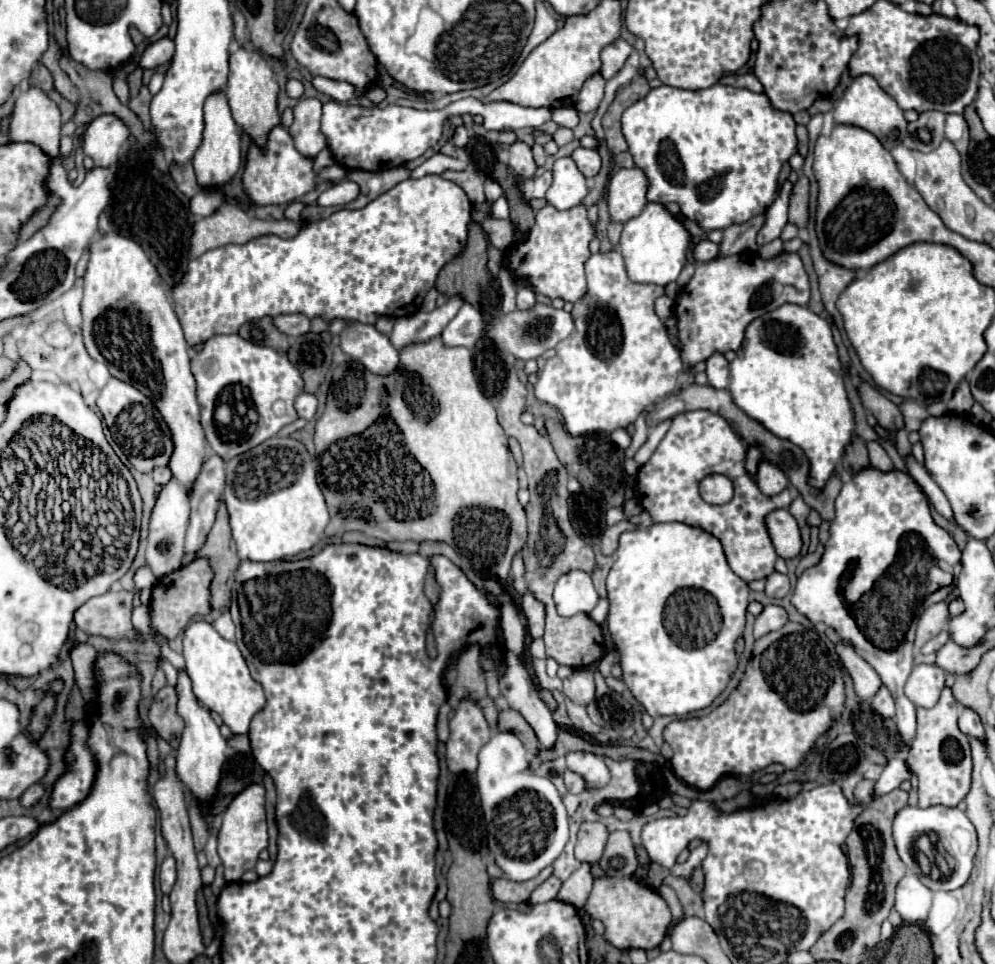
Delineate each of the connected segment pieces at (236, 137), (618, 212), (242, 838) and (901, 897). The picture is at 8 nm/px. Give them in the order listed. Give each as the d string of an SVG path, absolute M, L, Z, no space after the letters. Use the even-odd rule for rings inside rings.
M213 94L205 102L205 132L203 142L193 158L193 168L197 176L197 184L201 188L217 188L233 180L233 176L241 168L241 134L231 116L225 94Z
M619 168L609 180L607 206L611 220L627 222L629 218L637 216L647 204L647 188L649 180L641 168Z
M261 784L247 786L227 806L223 826L219 830L219 856L225 866L227 882L237 882L247 870L253 870L259 852L267 848L267 822L265 822L265 788Z
M907 874L897 884L895 894L895 908L901 914L903 922L909 924L923 924L929 914L933 892L915 876Z

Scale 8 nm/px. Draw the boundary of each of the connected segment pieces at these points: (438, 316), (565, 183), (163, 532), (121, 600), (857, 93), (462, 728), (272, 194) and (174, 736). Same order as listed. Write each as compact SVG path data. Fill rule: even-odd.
M451 296L441 308L435 308L433 312L415 312L411 316L397 318L389 334L391 344L397 350L403 350L409 344L427 342L439 336L441 330L455 318L461 306L463 306L463 300L459 296Z
M557 158L553 164L553 184L547 190L547 202L557 210L569 210L587 196L587 178L571 158Z
M169 480L165 486L161 486L161 492L157 496L157 502L151 512L149 520L149 536L147 536L147 566L153 570L157 578L177 570L183 566L183 554L185 554L185 534L189 526L189 498L181 484L175 480Z
M109 590L101 596L93 596L73 614L73 622L87 634L105 638L131 638L131 600L133 592Z
M869 74L853 78L853 82L847 88L847 92L843 94L841 102L835 106L833 118L835 118L837 124L853 124L853 126L859 126L859 128L865 128L865 130L873 132L887 150L901 144L901 140L905 138L905 130L907 130L907 120L903 118L903 110L879 86L879 82Z
M463 698L449 720L451 736L447 740L447 766L451 772L469 772L477 770L477 754L485 742L493 736L489 722L483 716L483 710L473 698Z
M277 126L269 132L269 146L261 152L251 144L247 154L247 166L243 172L243 188L255 204L285 204L301 198L317 186L317 174L313 172L313 158L307 158L297 152L293 136L283 126Z
M163 686L149 708L149 720L155 732L177 750L181 740L181 716L177 712L177 692L171 686Z

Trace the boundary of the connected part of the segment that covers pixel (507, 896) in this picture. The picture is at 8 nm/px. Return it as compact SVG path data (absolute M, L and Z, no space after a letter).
M549 868L541 870L539 876L525 880L525 882L513 882L505 876L493 880L493 898L503 902L503 904L521 904L529 900L529 894L535 890L535 886L539 886L545 878L549 876Z

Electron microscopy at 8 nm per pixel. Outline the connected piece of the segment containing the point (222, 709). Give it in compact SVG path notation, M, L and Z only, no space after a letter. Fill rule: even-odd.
M193 622L183 634L183 656L187 662L187 676L193 684L193 694L209 710L217 712L235 734L247 734L253 716L265 706L265 696L263 688L251 678L237 644L221 638L211 624Z

